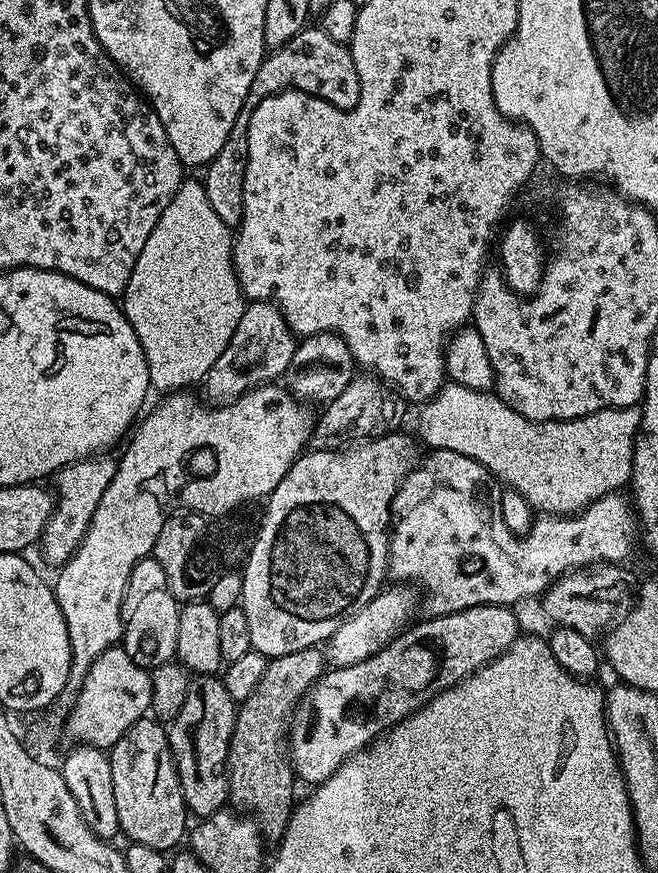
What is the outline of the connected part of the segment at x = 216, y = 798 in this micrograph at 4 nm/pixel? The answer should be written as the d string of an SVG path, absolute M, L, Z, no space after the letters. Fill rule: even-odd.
M219 675L196 676L188 685L182 710L167 725L172 760L180 775L180 785L188 811L193 817L203 818L221 811L229 803L228 747L234 734L237 701L230 698Z

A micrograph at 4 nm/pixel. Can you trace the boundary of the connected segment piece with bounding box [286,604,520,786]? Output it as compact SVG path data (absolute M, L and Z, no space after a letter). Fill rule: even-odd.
M502 604L474 606L458 610L454 614L424 618L421 621L421 624L413 623L405 628L386 647L378 650L378 654L362 662L354 662L354 666L329 667L313 684L308 695L296 705L286 748L290 753L295 775L303 783L305 780L308 786L315 786L326 782L355 752L365 751L376 737L383 736L393 724L402 722L432 697L452 688L502 655L520 632L513 609Z

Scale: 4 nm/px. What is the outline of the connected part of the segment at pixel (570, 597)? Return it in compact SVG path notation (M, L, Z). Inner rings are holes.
M601 562L565 573L541 595L545 611L556 626L577 630L588 639L607 633L626 616L634 598L636 581L626 569L623 565Z

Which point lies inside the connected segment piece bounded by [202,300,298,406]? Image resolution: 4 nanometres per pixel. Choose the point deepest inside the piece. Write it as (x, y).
(260, 351)

